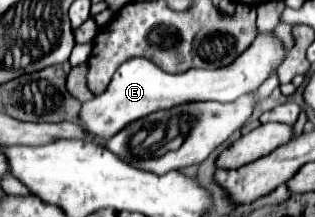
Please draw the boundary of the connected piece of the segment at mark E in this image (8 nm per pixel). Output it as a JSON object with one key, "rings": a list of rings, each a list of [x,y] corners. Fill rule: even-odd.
{"rings":[[[258,32],[258,38],[252,42],[252,46],[246,52],[242,52],[230,66],[216,68],[216,70],[192,68],[182,74],[168,74],[148,58],[130,58],[116,70],[112,82],[102,94],[94,96],[90,102],[84,102],[82,126],[86,126],[90,134],[98,134],[98,138],[110,140],[130,122],[158,110],[174,108],[186,102],[206,102],[206,100],[234,102],[242,94],[254,92],[270,76],[270,72],[282,64],[284,56],[286,50],[272,32],[266,34]]]}

